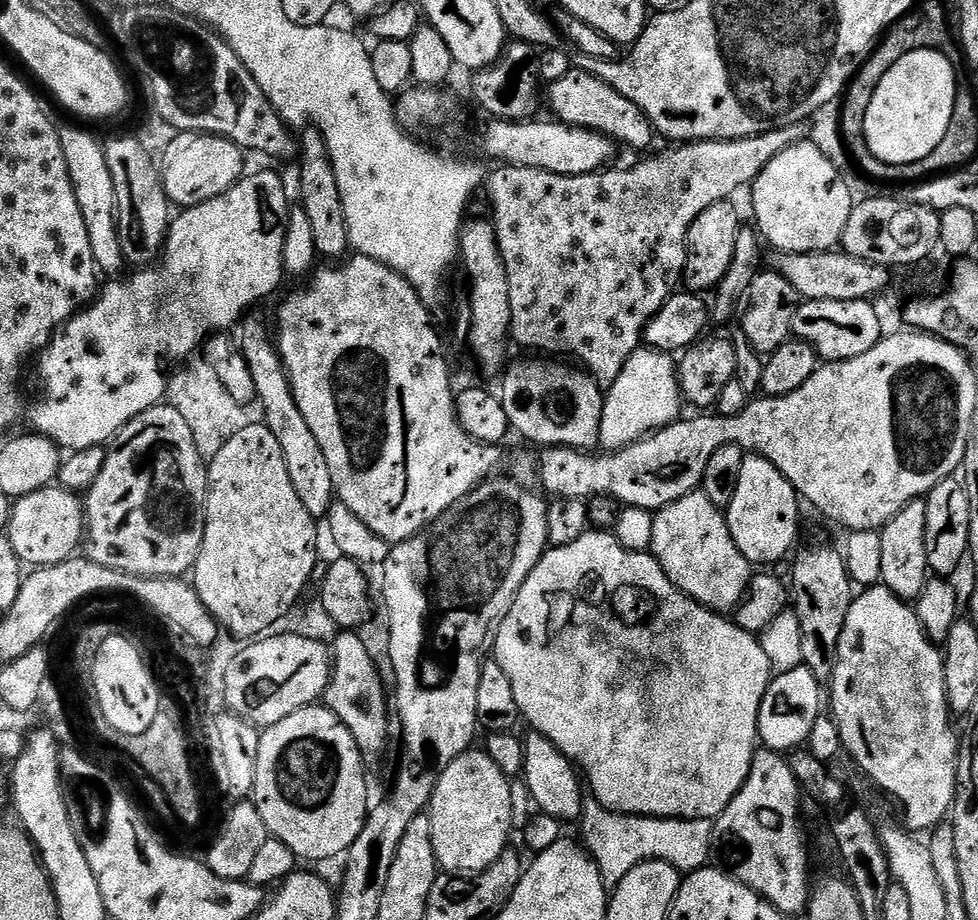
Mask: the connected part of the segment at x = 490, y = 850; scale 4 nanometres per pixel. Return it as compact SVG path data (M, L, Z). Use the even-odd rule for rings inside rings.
M469 750L454 758L454 762L450 762L440 776L432 795L430 812L438 821L439 831L440 828L444 831L444 836L436 834L432 838L436 862L443 871L445 868L448 872L464 872L460 874L484 872L509 847L508 835L513 835L514 832L510 806L512 785L509 777L504 776L502 770L498 770L498 766L494 766L487 751L476 751Z

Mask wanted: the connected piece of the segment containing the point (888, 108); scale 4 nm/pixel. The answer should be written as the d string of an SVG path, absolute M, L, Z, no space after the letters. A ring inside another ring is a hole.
M924 48L906 54L887 71L874 90L869 109L866 110L864 132L869 149L881 162L915 166L919 160L927 158L943 140L947 140L948 129L953 127L958 112L958 81L955 66L942 53L935 48Z

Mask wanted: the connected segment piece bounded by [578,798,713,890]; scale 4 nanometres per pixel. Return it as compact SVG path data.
M595 798L583 801L578 817L582 843L592 855L602 874L605 888L617 888L644 860L661 860L674 866L682 874L699 872L713 855L711 820L671 820L657 816L628 816L625 812L611 811L609 805L599 804Z

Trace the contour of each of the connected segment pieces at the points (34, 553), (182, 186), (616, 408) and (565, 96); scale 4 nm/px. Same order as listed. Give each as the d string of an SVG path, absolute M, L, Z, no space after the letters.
M57 486L44 487L34 493L26 494L12 505L10 522L6 535L14 554L21 565L45 566L71 560L77 555L76 547L81 547L86 536L84 505L81 497Z
M181 132L172 137L164 148L164 157L159 157L158 167L164 192L177 209L193 208L218 198L245 175L246 152L226 137L204 132Z
M641 346L622 366L622 374L607 389L602 410L599 443L608 446L611 440L617 445L631 444L645 436L657 432L667 424L675 424L681 419L680 378L678 364L669 353L659 352L656 348Z
M573 70L562 78L551 81L546 104L552 107L551 115L561 124L574 124L578 128L593 128L604 136L612 137L621 145L629 144L632 148L648 148L652 144L654 129L651 120L634 102L615 92L610 85L603 84L598 77L587 70Z

